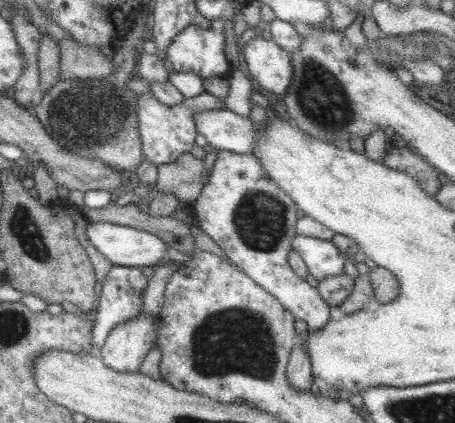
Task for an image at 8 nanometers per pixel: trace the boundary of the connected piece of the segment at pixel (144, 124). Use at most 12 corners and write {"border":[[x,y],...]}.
{"border":[[203,91],[168,106],[137,93],[145,161],[175,161],[194,146],[193,116],[225,109]]}

